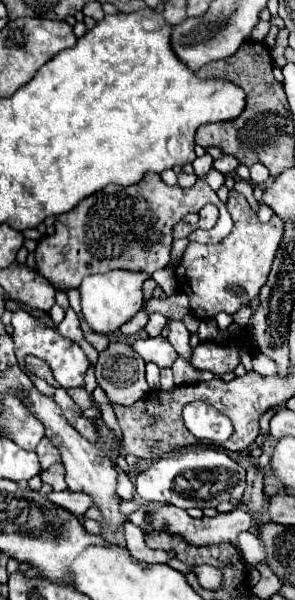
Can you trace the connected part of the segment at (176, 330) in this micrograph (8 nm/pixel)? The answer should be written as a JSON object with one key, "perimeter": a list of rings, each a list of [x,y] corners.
{"perimeter":[[[168,319],[168,341],[174,345],[176,353],[184,359],[190,357],[190,345],[188,345],[188,339],[190,339],[190,331],[184,327],[182,321],[178,319]]]}

